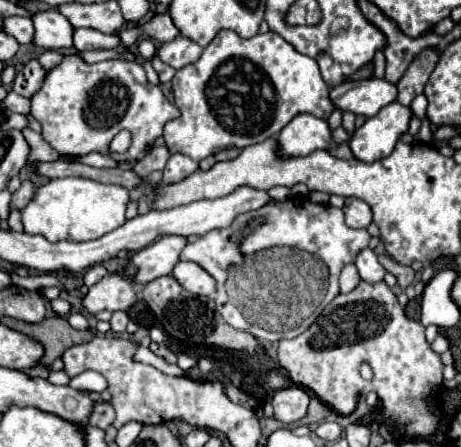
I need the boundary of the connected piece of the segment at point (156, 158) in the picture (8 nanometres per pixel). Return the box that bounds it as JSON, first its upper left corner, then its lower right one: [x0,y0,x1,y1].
[133,146,171,176]

